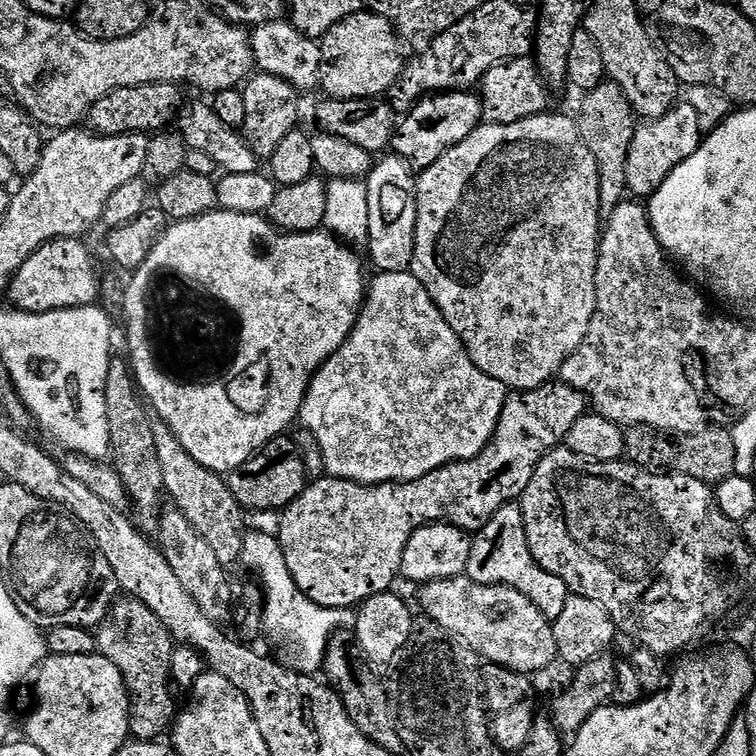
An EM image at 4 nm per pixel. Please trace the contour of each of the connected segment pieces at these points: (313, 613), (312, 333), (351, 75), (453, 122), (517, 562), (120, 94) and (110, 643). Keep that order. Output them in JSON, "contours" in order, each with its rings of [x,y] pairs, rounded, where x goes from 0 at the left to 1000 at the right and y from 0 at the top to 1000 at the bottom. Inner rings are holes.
{"contours":[[[[329,702],[324,708],[320,746],[333,757],[344,757],[343,771],[351,792],[348,835],[386,852],[386,864],[378,869],[381,882],[403,892],[422,890],[429,882],[429,866],[437,844],[448,831],[466,831],[471,823],[471,810],[464,804],[427,804],[410,796],[410,791],[394,780],[378,749],[369,713],[357,706]]],[[[287,278],[267,283],[255,291],[235,291],[224,295],[214,316],[204,325],[204,331],[198,331],[198,341],[193,341],[193,347],[188,347],[188,352],[183,352],[179,360],[168,366],[169,382],[161,386],[161,397],[164,392],[164,418],[169,422],[169,466],[167,466],[167,471],[172,478],[180,512],[188,520],[189,528],[198,536],[200,544],[206,550],[208,548],[212,549],[208,552],[233,575],[235,585],[241,585],[246,601],[251,601],[251,606],[257,606],[257,611],[272,616],[272,622],[279,624],[300,627],[324,614],[351,587],[356,587],[366,577],[377,575],[382,570],[380,566],[385,563],[386,556],[389,561],[389,557],[396,552],[397,540],[402,536],[402,522],[407,520],[407,512],[418,497],[418,492],[425,481],[433,479],[448,463],[452,452],[458,452],[458,447],[468,437],[472,421],[476,419],[476,407],[481,402],[484,390],[483,345],[480,343],[476,345],[466,333],[470,332],[462,324],[433,304],[407,308],[372,306],[348,284],[310,283],[308,280]],[[206,354],[238,354],[238,360],[249,360],[247,365],[259,365],[259,370],[270,370],[270,376],[275,376],[275,384],[279,388],[287,386],[288,390],[298,392],[302,396],[303,409],[310,410],[311,422],[313,418],[319,423],[316,427],[320,430],[320,459],[315,463],[315,474],[311,479],[300,483],[302,493],[292,503],[286,503],[282,508],[272,509],[271,513],[238,513],[235,504],[226,503],[212,488],[216,487],[214,478],[202,474],[201,460],[196,460],[196,434],[190,434],[190,385],[196,381],[196,365],[201,365],[201,360],[206,360]]],[[[485,13],[463,19],[463,24],[447,29],[422,54],[422,115],[429,116],[427,126],[440,132],[491,132],[507,128],[522,114],[537,83],[537,73],[534,74],[533,66],[529,65],[529,58],[532,60],[532,53],[524,41],[524,36],[508,21]]],[[[628,120],[579,122],[554,132],[528,160],[516,196],[538,214],[541,222],[560,225],[574,220],[585,204],[606,193],[606,188],[634,169],[639,159],[640,138]]],[[[681,665],[659,675],[659,680],[653,680],[653,685],[648,685],[648,690],[643,690],[628,705],[616,761],[634,772],[668,772],[672,778],[696,786],[696,791],[701,791],[701,796],[706,796],[706,802],[712,802],[720,816],[729,821],[743,812],[749,803],[749,791],[754,787],[749,770],[728,759],[728,754],[717,754],[706,733],[701,733],[693,687]]],[[[189,111],[188,114],[167,114],[140,124],[140,130],[130,130],[124,140],[119,140],[114,164],[128,180],[171,180],[173,175],[205,177],[216,175],[222,164],[239,152],[245,142],[243,127],[237,111]]],[[[159,791],[148,800],[148,808],[124,836],[131,866],[139,868],[156,886],[169,909],[172,946],[169,960],[181,979],[205,980],[224,967],[235,935],[228,927],[230,917],[226,894],[226,868],[230,858],[228,840],[214,828],[209,812],[188,796]]]]}

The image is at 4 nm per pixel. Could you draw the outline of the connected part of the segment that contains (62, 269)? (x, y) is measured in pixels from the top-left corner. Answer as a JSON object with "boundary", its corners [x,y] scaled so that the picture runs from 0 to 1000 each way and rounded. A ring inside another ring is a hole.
{"boundary":[[[106,315],[67,317],[65,323],[58,323],[49,333],[40,336],[40,341],[29,347],[29,352],[11,376],[8,392],[9,396],[16,396],[12,397],[15,406],[29,413],[75,413],[83,407],[123,406],[134,396],[135,374],[132,376],[132,365],[127,361],[127,344],[111,320]]]}

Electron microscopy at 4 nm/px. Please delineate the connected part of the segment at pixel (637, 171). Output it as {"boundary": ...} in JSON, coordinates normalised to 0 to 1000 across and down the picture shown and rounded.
{"boundary":[[[899,135],[888,143],[876,156],[852,159],[843,168],[839,183],[833,188],[833,204],[828,209],[828,241],[832,255],[841,262],[860,262],[881,241],[881,235],[913,204],[926,197],[929,176],[923,167],[923,151],[918,151],[918,140]]]}

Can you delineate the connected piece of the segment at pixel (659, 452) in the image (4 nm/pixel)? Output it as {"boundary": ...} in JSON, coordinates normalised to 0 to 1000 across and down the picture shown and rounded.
{"boundary":[[[839,561],[825,573],[825,595],[835,612],[853,619],[856,624],[911,630],[913,632],[923,632],[923,638],[934,638],[943,643],[954,640],[960,632],[971,628],[974,623],[971,579],[967,570],[958,563],[933,563],[922,571],[872,571],[870,567],[853,561]]]}

